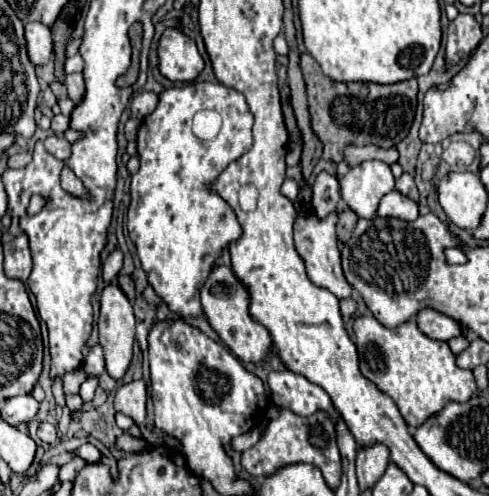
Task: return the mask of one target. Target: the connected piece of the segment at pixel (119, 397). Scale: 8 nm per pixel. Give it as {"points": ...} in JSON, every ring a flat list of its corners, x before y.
{"points":[[134,380,116,390,114,408,116,408,116,412,130,416,140,426,147,415,147,395,146,383,142,380]]}

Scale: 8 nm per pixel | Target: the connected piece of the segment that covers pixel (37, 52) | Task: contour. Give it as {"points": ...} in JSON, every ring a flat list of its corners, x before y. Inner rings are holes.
{"points":[[28,22,24,30,26,30,26,48,30,62,34,62,34,58,50,58,52,54,50,28,40,22]]}

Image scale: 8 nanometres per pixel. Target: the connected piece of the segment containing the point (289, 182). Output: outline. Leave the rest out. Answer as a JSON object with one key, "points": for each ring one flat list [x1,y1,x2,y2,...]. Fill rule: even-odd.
{"points":[[286,178,284,184,282,184,282,194,294,202,298,192,300,192,300,184,296,180,292,180,292,178]]}

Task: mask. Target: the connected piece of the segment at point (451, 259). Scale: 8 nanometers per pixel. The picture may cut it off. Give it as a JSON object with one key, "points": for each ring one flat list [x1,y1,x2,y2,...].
{"points":[[458,246,454,248,444,248,444,256,446,256,446,264,466,264,468,258,466,258,466,252]]}

